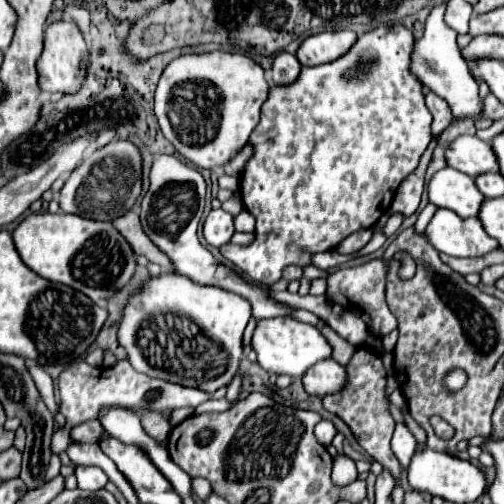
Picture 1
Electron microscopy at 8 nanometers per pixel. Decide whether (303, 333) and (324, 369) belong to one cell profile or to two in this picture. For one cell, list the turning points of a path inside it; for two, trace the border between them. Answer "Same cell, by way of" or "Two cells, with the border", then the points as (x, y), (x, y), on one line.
Two cells, with the border (302, 379), (305, 372), (310, 367), (313, 367), (313, 364), (316, 364), (319, 360), (331, 358)

